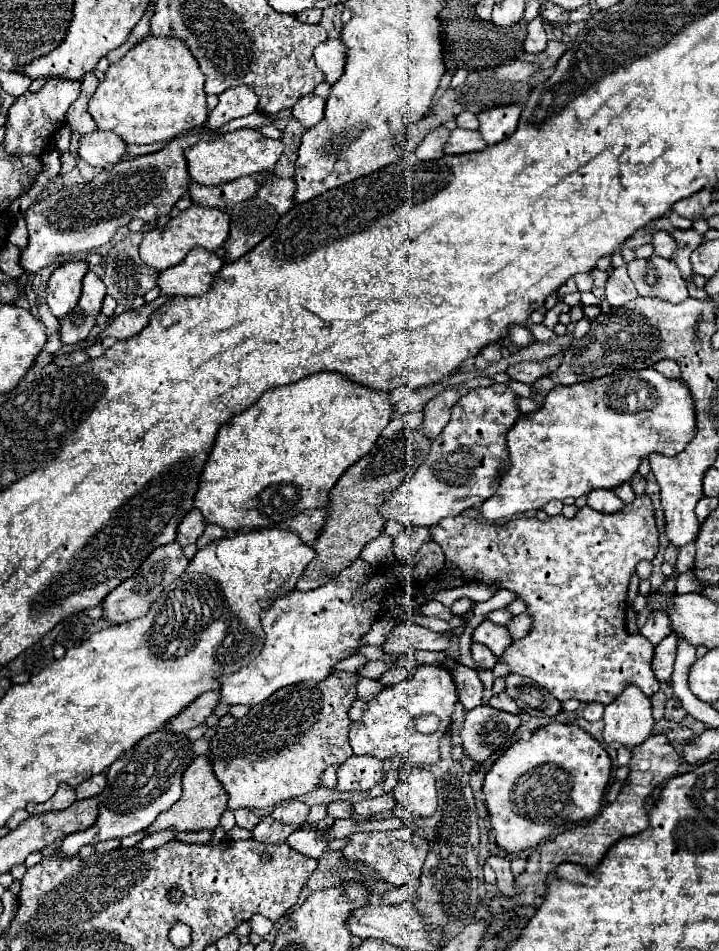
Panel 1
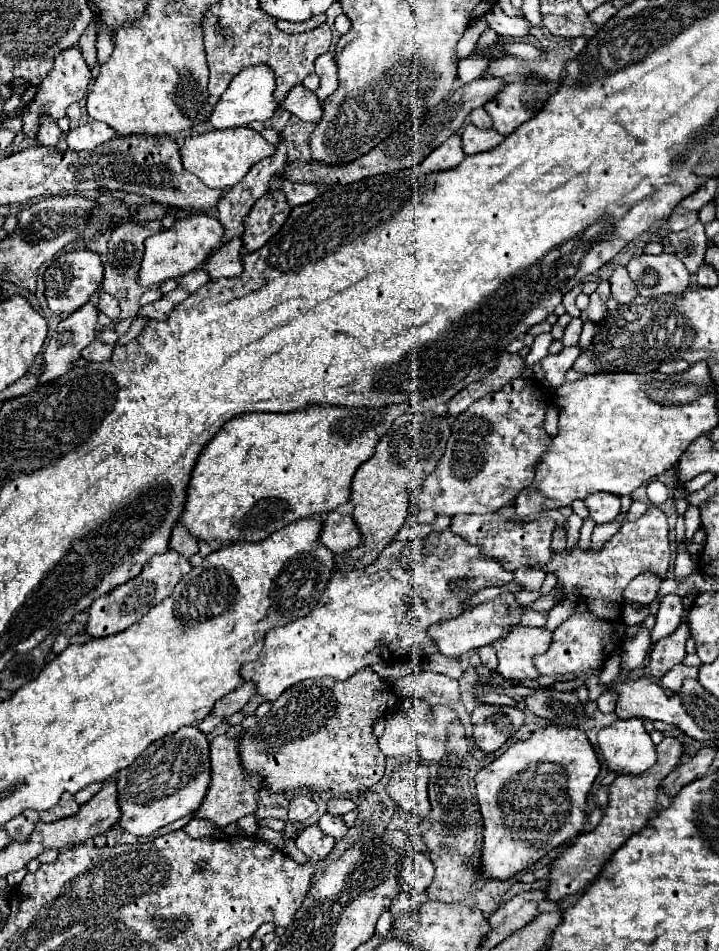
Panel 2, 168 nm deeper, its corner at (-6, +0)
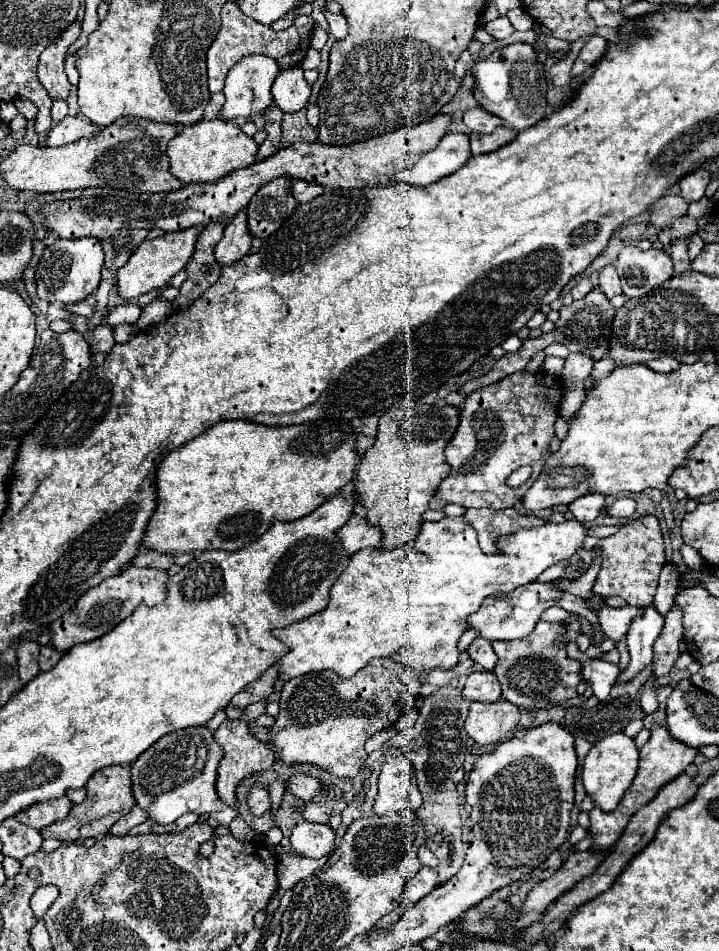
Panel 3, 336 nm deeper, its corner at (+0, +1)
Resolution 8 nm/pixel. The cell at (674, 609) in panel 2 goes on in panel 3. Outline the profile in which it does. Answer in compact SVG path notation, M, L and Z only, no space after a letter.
M666 563L662 567L658 589L656 589L656 595L654 595L654 605L662 615L666 615L668 609L674 605L674 597L678 593L678 583L680 583L678 567L674 563Z

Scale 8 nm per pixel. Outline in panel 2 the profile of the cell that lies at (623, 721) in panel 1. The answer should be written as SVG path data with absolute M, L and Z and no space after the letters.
M618 718L598 732L600 754L610 770L638 774L656 762L656 746L640 718Z

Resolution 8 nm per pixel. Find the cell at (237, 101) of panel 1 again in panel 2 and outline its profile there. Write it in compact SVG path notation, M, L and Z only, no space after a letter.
M252 66L242 70L238 76L234 76L234 80L230 82L228 90L220 96L218 104L212 110L210 122L216 130L226 130L226 128L234 128L234 126L248 126L252 120L268 120L274 110L278 108L278 102L274 100L272 92L274 92L274 72L268 66Z

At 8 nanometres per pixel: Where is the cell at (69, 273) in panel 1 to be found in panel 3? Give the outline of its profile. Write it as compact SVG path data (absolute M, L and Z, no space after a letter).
M58 239L44 249L44 255L36 267L38 297L48 303L78 303L92 295L100 285L100 271L104 265L104 251L98 239Z

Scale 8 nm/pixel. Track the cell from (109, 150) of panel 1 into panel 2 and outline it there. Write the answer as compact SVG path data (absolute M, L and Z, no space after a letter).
M84 122L78 128L70 130L70 134L66 136L66 142L68 142L70 150L80 152L80 150L94 150L114 138L118 138L118 134L108 124Z

